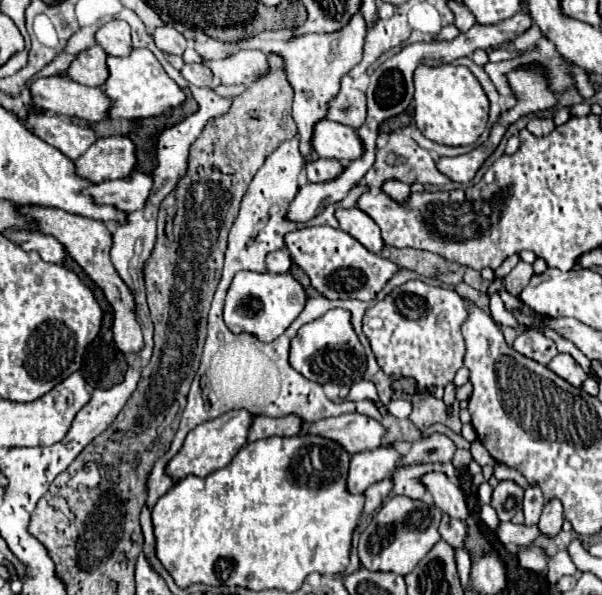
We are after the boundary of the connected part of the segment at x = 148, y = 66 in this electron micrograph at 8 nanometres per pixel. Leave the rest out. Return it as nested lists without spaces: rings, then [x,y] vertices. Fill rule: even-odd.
[[[135,48],[125,58],[109,56],[107,66],[109,78],[105,82],[105,92],[113,100],[111,118],[151,118],[159,116],[165,108],[175,108],[185,102],[183,88],[165,74],[161,62],[147,48]]]

